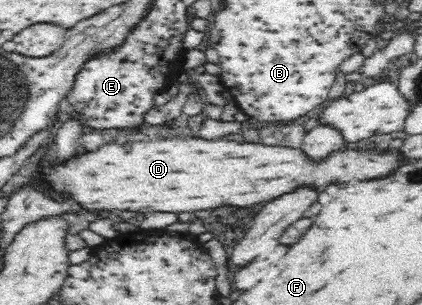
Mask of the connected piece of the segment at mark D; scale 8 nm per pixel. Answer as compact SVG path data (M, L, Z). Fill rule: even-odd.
M164 139L164 141L136 141L124 145L104 145L98 151L78 155L70 159L66 165L54 167L46 181L50 189L56 193L64 191L68 197L78 201L86 209L98 211L136 211L136 213L192 213L202 209L216 209L222 205L236 205L236 207L252 207L262 201L272 201L282 197L284 193L296 191L298 187L314 187L316 191L324 191L326 185L340 185L340 183L358 183L388 177L404 163L404 157L392 151L364 151L364 149L346 149L328 155L322 161L312 161L302 149L292 147L272 147L272 145L258 145L258 143L236 143L236 141L208 141L208 139Z

